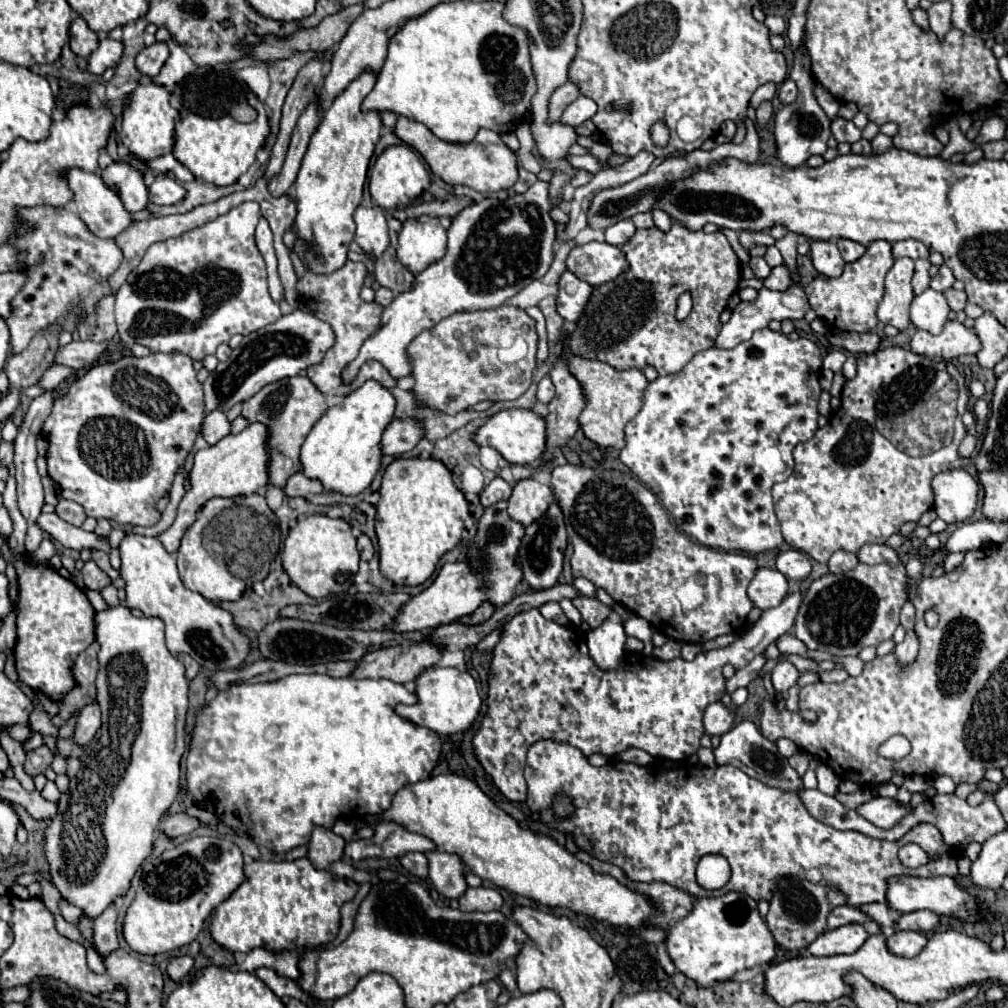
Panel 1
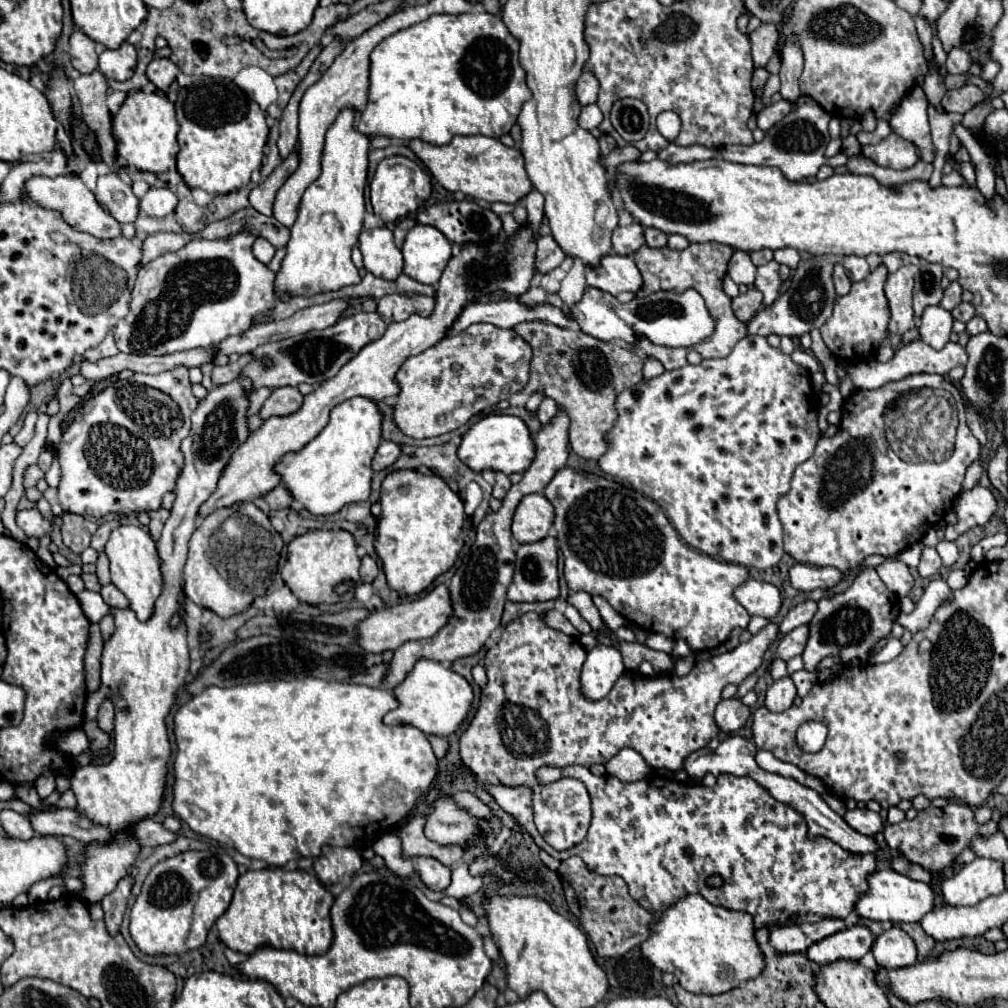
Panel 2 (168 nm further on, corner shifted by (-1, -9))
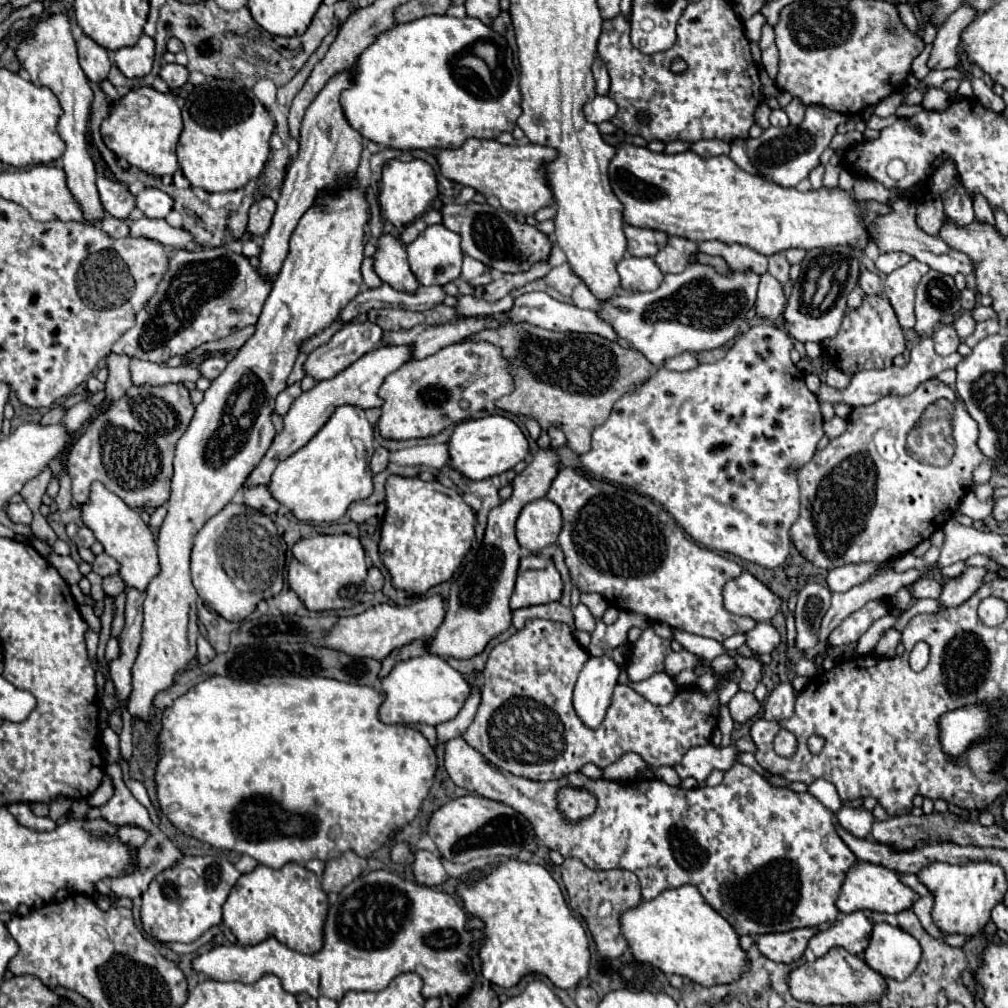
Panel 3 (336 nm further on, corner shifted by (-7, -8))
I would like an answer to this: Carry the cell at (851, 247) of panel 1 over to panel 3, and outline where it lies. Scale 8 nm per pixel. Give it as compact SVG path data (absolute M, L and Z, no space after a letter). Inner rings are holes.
M863 268L863 272L861 272L861 278L859 278L859 286L863 288L863 292L865 294L881 294L881 286L883 286L883 280L877 276L877 274L873 274L873 272L869 272L869 270L865 270Z

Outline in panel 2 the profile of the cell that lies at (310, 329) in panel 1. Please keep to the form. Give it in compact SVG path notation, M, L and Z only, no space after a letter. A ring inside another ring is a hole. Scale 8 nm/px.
M361 311L349 319L339 321L337 325L329 329L303 333L301 337L289 337L285 341L267 341L265 345L259 345L251 353L253 361L247 367L243 367L239 373L241 379L251 381L251 389L245 391L245 397L261 387L269 387L269 389L277 389L285 385L297 387L299 383L321 385L323 381L335 377L339 369L361 351L361 347L381 337L385 329L387 329L387 323L377 311L373 313Z

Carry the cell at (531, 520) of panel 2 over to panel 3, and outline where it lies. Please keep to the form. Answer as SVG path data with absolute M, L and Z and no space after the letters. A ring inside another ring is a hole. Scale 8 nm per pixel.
M547 498L529 502L517 520L517 540L521 548L537 554L557 542L561 532L561 510Z

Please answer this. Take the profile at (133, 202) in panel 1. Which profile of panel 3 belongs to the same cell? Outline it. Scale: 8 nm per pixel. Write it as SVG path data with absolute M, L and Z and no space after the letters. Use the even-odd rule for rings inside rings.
M99 176L97 188L99 188L103 210L113 218L127 218L129 212L135 208L135 196L121 182Z

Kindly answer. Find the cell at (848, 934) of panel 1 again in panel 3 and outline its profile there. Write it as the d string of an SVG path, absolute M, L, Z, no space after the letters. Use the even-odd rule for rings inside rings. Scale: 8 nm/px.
M861 910L843 914L841 918L837 918L835 924L817 932L809 940L809 948L817 958L825 956L835 946L841 946L851 954L863 954L869 944L871 928L873 928L871 920Z

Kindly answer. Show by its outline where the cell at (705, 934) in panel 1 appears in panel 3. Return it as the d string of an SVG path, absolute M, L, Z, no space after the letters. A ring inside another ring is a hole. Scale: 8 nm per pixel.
M681 886L681 888L671 888L667 892L661 892L653 900L641 900L635 908L629 908L619 916L621 932L633 952L633 956L639 962L647 962L657 966L661 972L669 974L679 974L685 976L697 984L703 986L715 986L715 984L729 984L737 980L747 968L749 962L745 958L745 952L739 946L739 936L731 928L731 924L721 918L701 896L701 892L695 886Z

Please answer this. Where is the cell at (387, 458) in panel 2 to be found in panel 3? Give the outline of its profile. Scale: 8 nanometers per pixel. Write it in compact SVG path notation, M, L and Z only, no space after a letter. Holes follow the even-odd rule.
M377 448L373 458L371 458L371 472L377 474L377 472L383 472L387 468L387 458L389 458L389 452L385 448Z

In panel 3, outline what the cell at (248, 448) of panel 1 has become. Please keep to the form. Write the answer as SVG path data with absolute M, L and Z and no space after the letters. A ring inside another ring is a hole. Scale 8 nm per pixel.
M381 346L377 350L367 352L363 358L359 358L357 362L353 362L349 368L345 368L343 372L339 372L335 378L329 380L321 380L317 382L315 388L311 388L309 392L303 392L291 406L291 410L285 414L285 428L281 434L275 436L271 448L267 450L267 454L263 456L263 460L255 466L255 470L251 472L251 476L247 478L245 486L251 484L267 484L271 480L271 474L277 466L277 460L285 460L287 456L291 456L293 452L297 452L299 448L303 448L303 444L307 444L311 440L311 436L315 436L315 432L319 432L319 428L323 428L323 424L329 420L331 412L343 404L351 404L351 406L359 406L363 410L367 408L377 408L383 404L383 400L377 396L385 376L389 376L391 372L395 372L401 364L405 364L411 358L411 348L407 346Z

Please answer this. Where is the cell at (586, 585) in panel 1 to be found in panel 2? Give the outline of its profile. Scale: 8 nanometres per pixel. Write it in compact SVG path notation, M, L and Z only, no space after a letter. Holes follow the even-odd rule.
M595 595L593 597L593 603L595 603L595 607L599 609L599 613L601 613L601 617L603 617L603 621L615 631L617 627L621 627L623 623L625 623L625 619L603 599L603 597L599 597L599 595Z

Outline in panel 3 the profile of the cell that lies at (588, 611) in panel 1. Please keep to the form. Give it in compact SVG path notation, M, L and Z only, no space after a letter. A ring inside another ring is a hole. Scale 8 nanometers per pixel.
M581 594L581 602L585 606L589 606L589 610L593 612L593 616L599 620L603 616L603 612L607 610L607 600L603 600L603 596L599 594Z

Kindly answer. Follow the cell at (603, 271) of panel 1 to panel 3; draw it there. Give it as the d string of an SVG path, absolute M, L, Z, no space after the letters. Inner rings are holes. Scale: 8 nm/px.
M627 256L617 264L621 288L631 292L653 292L663 280L663 272L653 258Z

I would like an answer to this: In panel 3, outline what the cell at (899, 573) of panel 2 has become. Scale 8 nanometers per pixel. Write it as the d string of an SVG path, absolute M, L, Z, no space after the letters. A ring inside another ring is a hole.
M919 578L917 582L913 582L911 586L911 594L913 598L939 598L939 592L941 592L941 584L933 578Z

